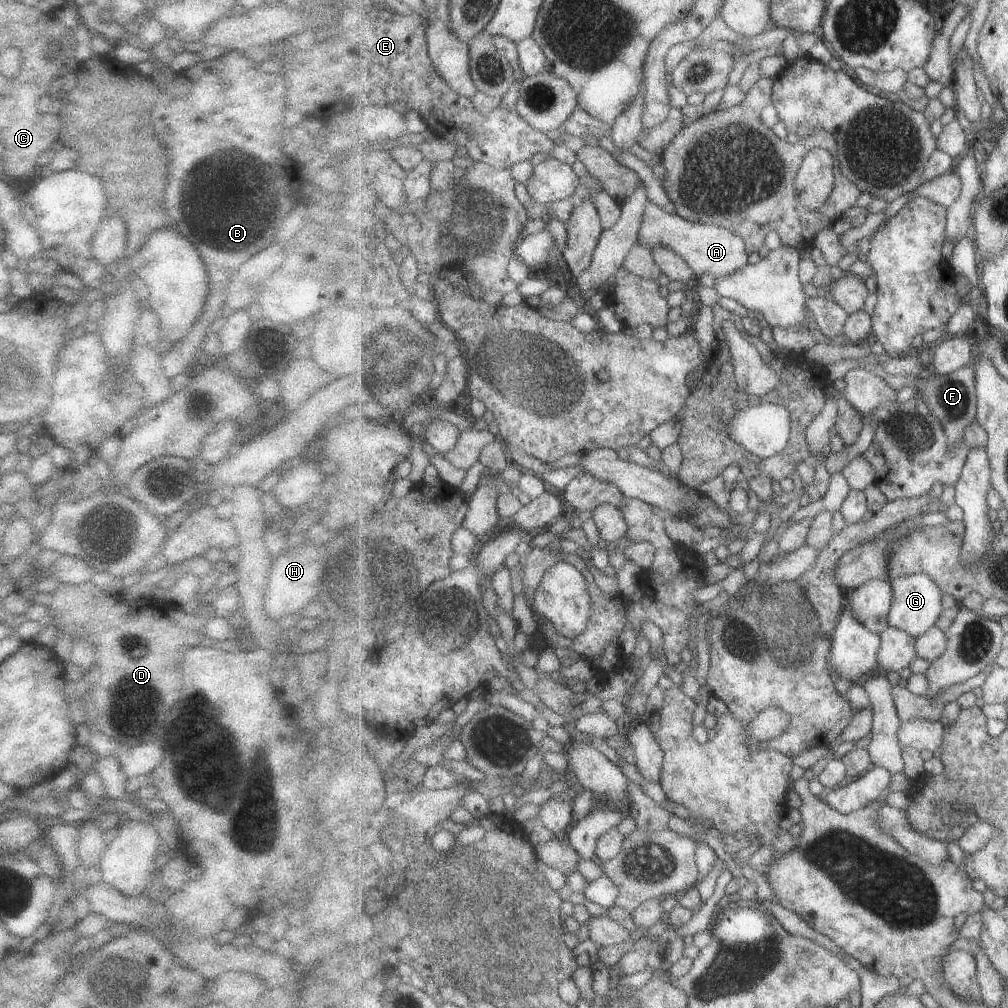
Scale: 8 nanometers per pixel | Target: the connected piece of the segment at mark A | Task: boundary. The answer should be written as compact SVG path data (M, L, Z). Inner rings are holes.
M652 202L646 206L638 242L651 249L657 246L671 248L689 264L697 278L702 274L716 279L725 278L733 276L735 272L741 272L741 268L748 266L748 248L741 236L713 224L685 220Z

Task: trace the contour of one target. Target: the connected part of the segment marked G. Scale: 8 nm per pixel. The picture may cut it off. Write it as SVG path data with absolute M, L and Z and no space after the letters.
M924 573L906 575L891 580L893 588L892 611L889 614L889 627L896 627L919 639L925 632L935 627L944 609L944 590Z

